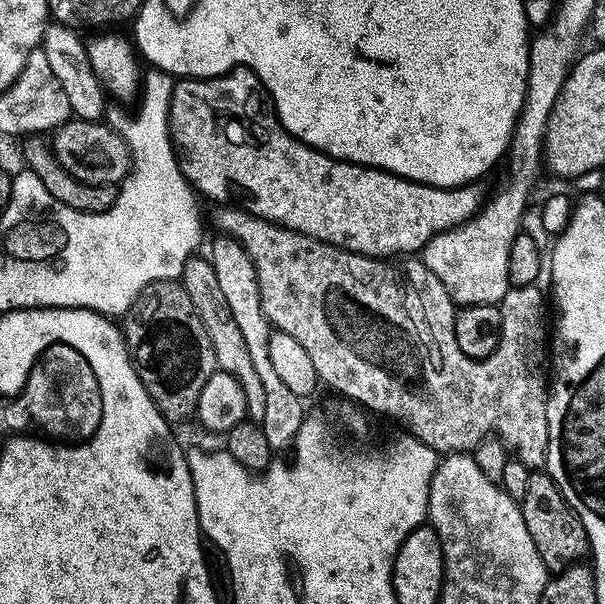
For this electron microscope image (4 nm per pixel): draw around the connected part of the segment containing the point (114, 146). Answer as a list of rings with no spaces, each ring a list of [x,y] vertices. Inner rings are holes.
[[[75,117],[69,118],[68,122],[51,132],[50,146],[66,173],[90,185],[123,184],[134,163],[128,143],[104,121],[91,123]]]

